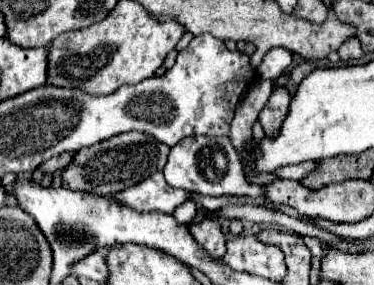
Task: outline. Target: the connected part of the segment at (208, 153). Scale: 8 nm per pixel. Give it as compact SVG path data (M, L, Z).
M187 137L185 141L177 143L171 153L169 161L163 169L165 179L171 187L181 187L189 193L201 193L211 197L221 195L251 195L261 197L263 191L259 187L253 187L243 177L243 163L235 147L231 145L229 137Z

